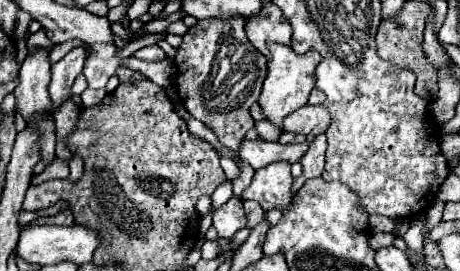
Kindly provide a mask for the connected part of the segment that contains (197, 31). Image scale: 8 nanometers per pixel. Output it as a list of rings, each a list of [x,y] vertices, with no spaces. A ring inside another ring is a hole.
[[[241,17],[223,21],[221,19],[197,21],[197,25],[191,27],[189,33],[183,37],[183,43],[175,57],[175,67],[179,73],[175,79],[175,87],[185,109],[195,119],[203,121],[217,135],[217,139],[235,155],[239,151],[239,143],[243,141],[245,133],[255,125],[253,117],[249,115],[249,107],[259,99],[263,79],[267,75],[267,59],[249,43],[243,27],[245,21]],[[221,47],[229,47],[229,59],[231,59],[231,69],[227,73],[227,87],[203,87],[205,81],[211,77],[213,61]]]

